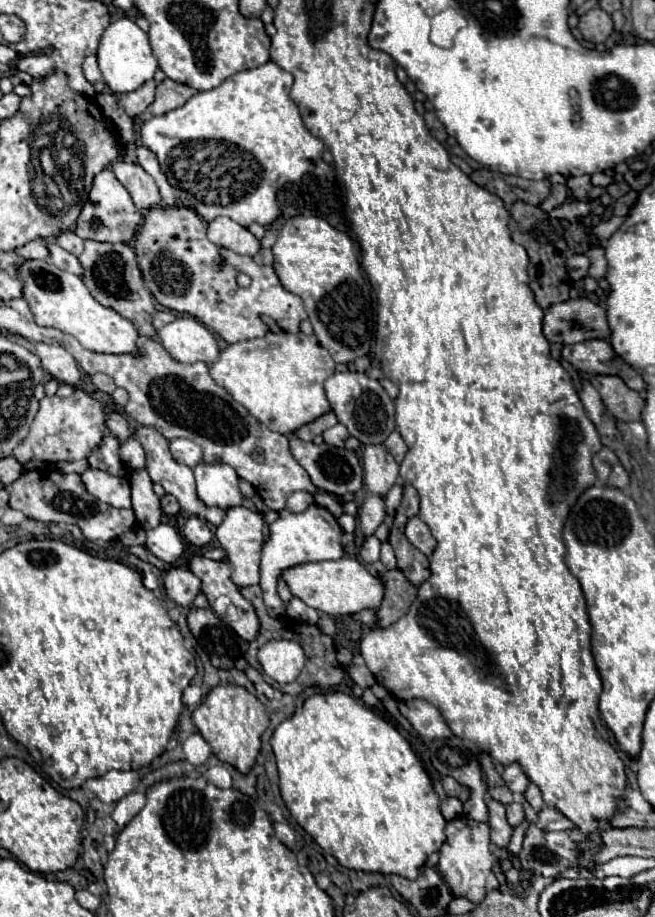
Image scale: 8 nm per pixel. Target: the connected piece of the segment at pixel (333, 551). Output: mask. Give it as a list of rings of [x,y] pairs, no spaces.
[[[312,504],[300,514],[290,514],[286,510],[280,512],[280,518],[270,524],[270,540],[262,548],[262,570],[260,570],[260,588],[264,594],[264,604],[268,608],[268,614],[276,618],[274,614],[274,582],[278,576],[282,576],[284,570],[306,564],[306,562],[322,562],[322,560],[340,560],[344,556],[342,546],[342,528],[338,526],[336,518],[322,506]]]

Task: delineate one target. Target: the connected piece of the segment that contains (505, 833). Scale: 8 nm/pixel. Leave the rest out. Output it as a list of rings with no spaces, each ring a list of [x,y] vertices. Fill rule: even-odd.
[[[488,798],[488,810],[490,810],[490,840],[494,844],[498,844],[500,848],[504,848],[510,842],[512,836],[512,826],[506,820],[506,808],[504,804]]]

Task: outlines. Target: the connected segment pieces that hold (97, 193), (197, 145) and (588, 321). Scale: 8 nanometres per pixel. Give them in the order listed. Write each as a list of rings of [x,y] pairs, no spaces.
[[[104,168],[104,172],[96,174],[96,180],[92,184],[88,202],[84,204],[78,224],[76,224],[76,234],[84,240],[102,240],[102,242],[130,242],[132,236],[136,234],[138,226],[142,222],[140,212],[136,210],[128,190],[116,180],[110,168]]]
[[[266,62],[230,76],[218,88],[198,92],[182,108],[142,124],[140,140],[158,156],[162,172],[182,206],[196,210],[206,222],[216,216],[228,216],[246,228],[252,222],[266,226],[276,220],[280,214],[276,192],[286,182],[298,182],[304,174],[312,172],[324,152],[324,142],[308,132],[298,106],[288,96],[292,82],[294,78],[290,72],[282,70],[276,62]]]
[[[588,298],[566,300],[554,304],[544,316],[544,336],[548,342],[578,344],[584,340],[608,340],[610,328],[606,308]]]

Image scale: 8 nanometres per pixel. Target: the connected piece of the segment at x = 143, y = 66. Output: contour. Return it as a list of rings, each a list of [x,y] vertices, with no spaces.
[[[118,18],[104,30],[104,34],[100,38],[98,66],[100,66],[100,72],[104,76],[106,86],[114,94],[124,94],[124,92],[134,92],[146,80],[152,80],[154,72],[158,70],[158,60],[152,54],[148,34],[142,32],[136,26],[136,22],[132,22],[130,18]]]

